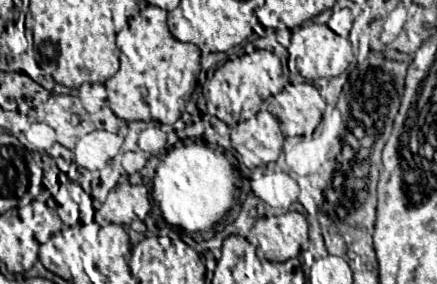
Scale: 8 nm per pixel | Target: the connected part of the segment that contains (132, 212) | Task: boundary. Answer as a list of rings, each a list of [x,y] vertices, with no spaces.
[[[129,180],[117,184],[102,203],[92,198],[94,220],[101,227],[130,225],[134,219],[146,219],[150,213],[149,190],[145,185],[130,185]]]

